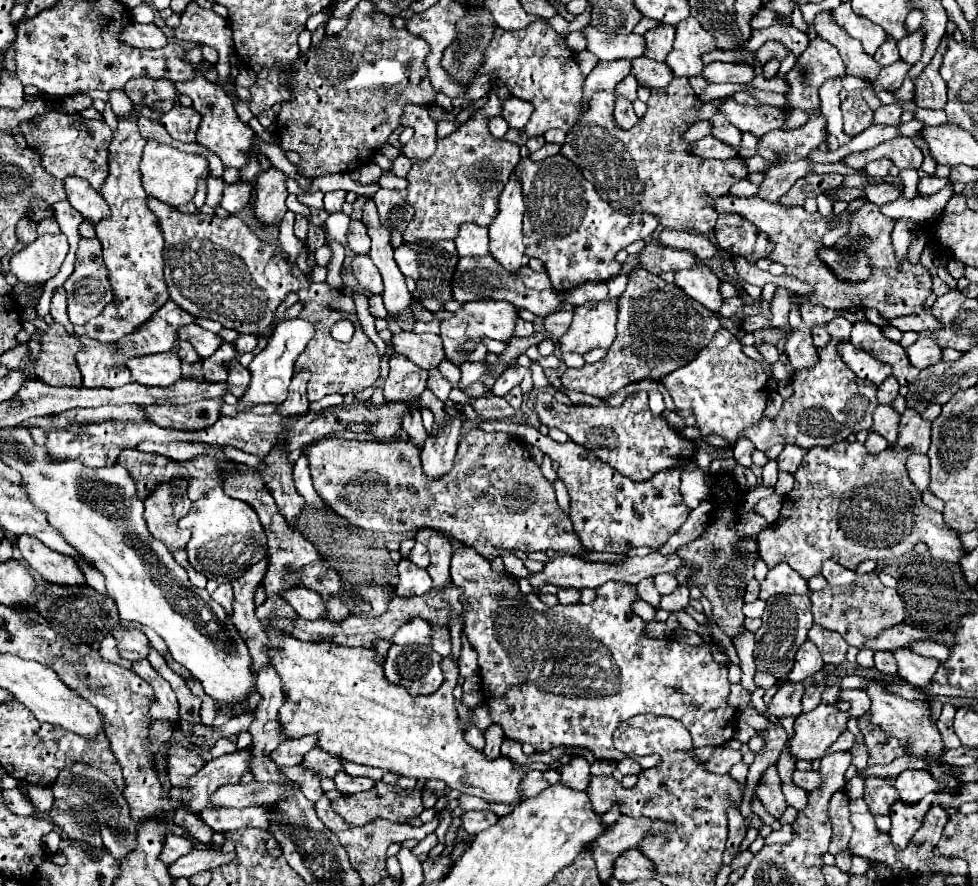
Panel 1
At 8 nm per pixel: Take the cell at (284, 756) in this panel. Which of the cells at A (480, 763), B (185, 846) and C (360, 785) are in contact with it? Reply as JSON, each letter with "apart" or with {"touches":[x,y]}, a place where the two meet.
{"A":{"touches":[302,737]},"B":"apart","C":"apart"}

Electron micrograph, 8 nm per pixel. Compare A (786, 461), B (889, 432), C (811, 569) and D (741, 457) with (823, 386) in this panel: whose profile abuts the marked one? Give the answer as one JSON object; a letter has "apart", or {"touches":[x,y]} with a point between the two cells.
{"A":{"touches":[796,446]},"B":{"touches":[872,417]},"C":{"touches":[827,446]},"D":{"touches":[749,441]}}

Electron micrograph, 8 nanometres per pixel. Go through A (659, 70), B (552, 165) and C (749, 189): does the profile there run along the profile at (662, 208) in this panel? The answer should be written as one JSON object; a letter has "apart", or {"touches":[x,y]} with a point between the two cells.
{"A":{"touches":[662,87]},"B":{"touches":[602,197]},"C":{"touches":[735,183]}}

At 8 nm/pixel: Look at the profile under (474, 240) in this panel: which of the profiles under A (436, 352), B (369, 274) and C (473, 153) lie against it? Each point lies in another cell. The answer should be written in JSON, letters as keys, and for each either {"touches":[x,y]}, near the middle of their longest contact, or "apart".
{"A":"apart","B":"apart","C":{"touches":[471,223]}}

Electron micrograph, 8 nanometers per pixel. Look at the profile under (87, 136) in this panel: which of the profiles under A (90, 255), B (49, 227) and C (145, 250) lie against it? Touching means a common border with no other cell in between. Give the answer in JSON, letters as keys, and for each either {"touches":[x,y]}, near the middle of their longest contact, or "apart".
{"A":"apart","B":"apart","C":{"touches":[107,162]}}

